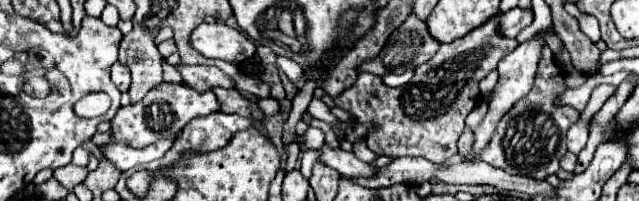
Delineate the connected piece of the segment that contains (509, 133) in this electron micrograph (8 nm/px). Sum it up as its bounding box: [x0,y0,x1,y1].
[481,46,579,180]

